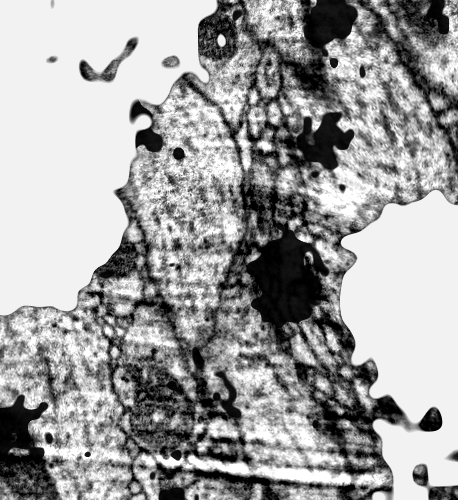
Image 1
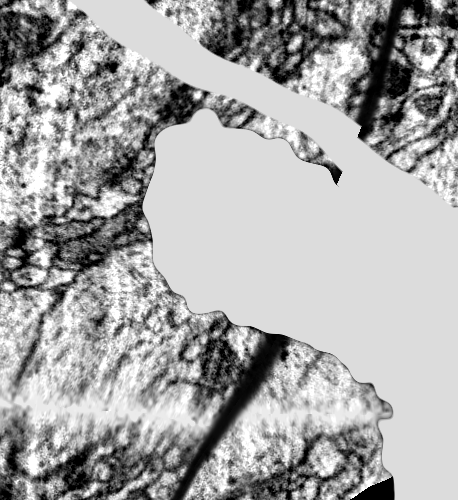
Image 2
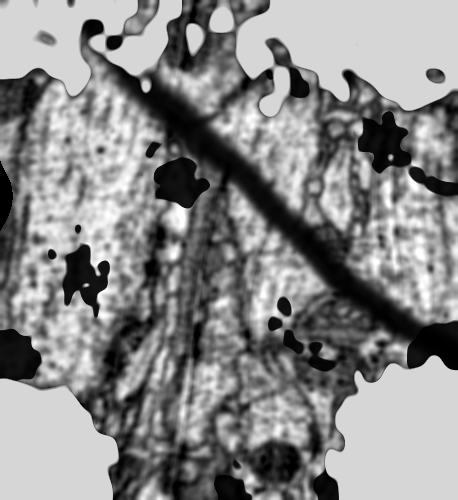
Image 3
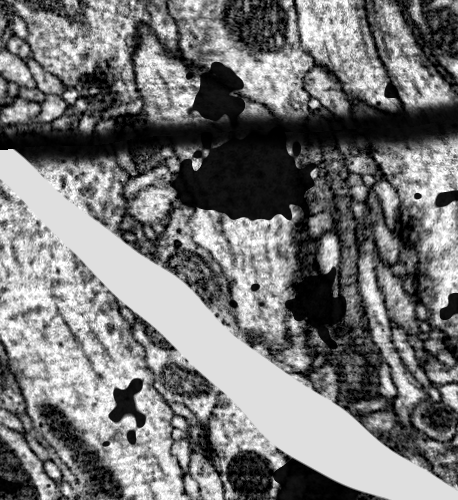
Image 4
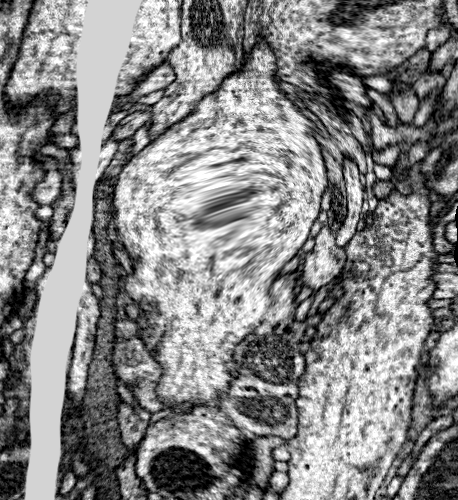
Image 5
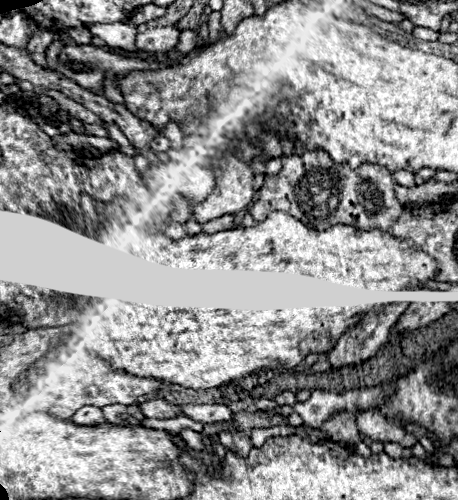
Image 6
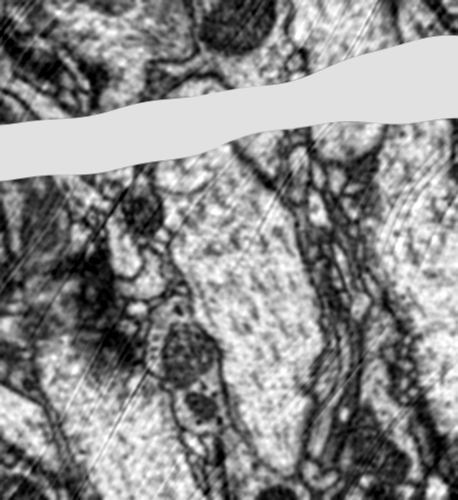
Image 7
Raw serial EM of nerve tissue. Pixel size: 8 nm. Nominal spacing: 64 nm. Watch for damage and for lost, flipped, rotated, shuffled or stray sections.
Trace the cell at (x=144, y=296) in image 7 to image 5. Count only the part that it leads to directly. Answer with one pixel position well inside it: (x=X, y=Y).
(x=324, y=264)

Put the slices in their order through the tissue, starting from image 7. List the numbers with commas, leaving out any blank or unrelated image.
7, 6, 5, 4, 3, 2, 1

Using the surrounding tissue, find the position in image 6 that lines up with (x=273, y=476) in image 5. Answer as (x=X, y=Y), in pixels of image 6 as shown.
(x=431, y=181)

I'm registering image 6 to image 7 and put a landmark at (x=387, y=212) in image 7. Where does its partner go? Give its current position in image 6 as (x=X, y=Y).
(x=254, y=490)

